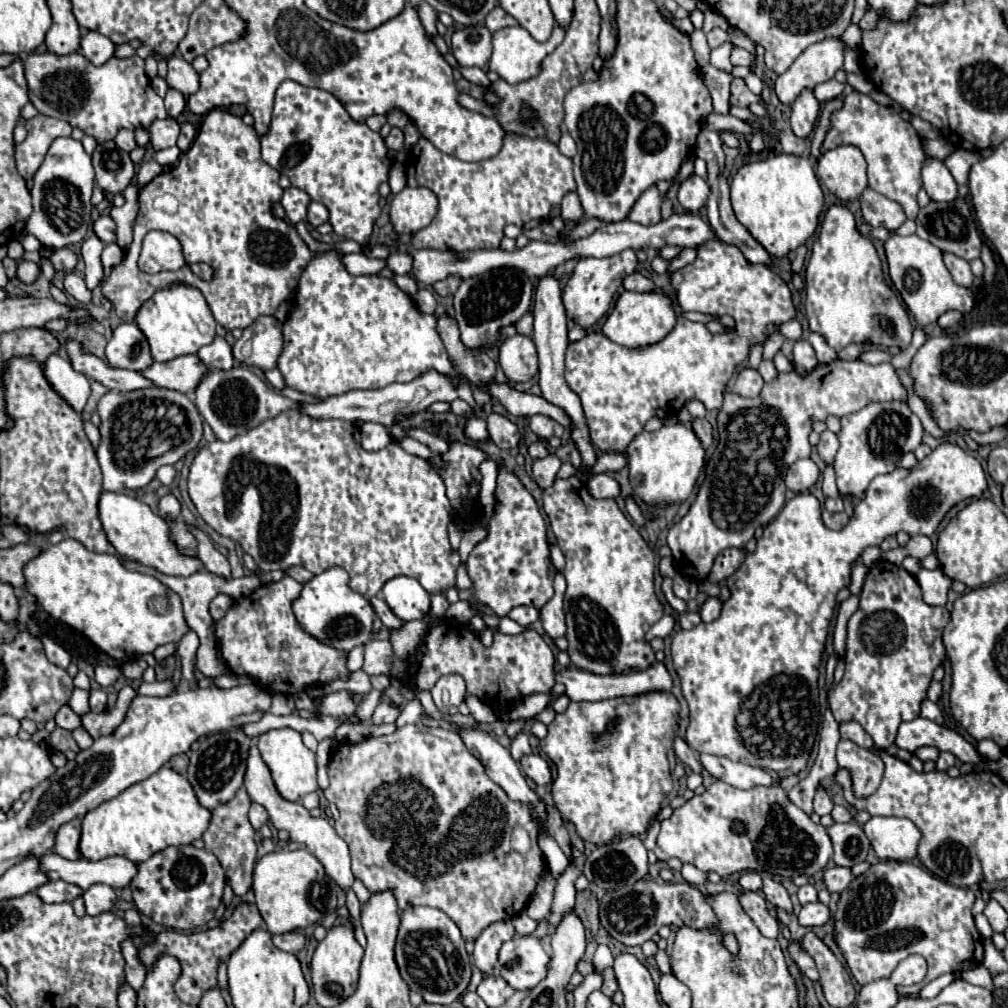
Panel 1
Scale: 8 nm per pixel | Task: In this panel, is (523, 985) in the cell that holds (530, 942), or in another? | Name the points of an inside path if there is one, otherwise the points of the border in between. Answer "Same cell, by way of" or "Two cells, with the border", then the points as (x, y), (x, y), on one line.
Same cell, by way of (538, 975)

